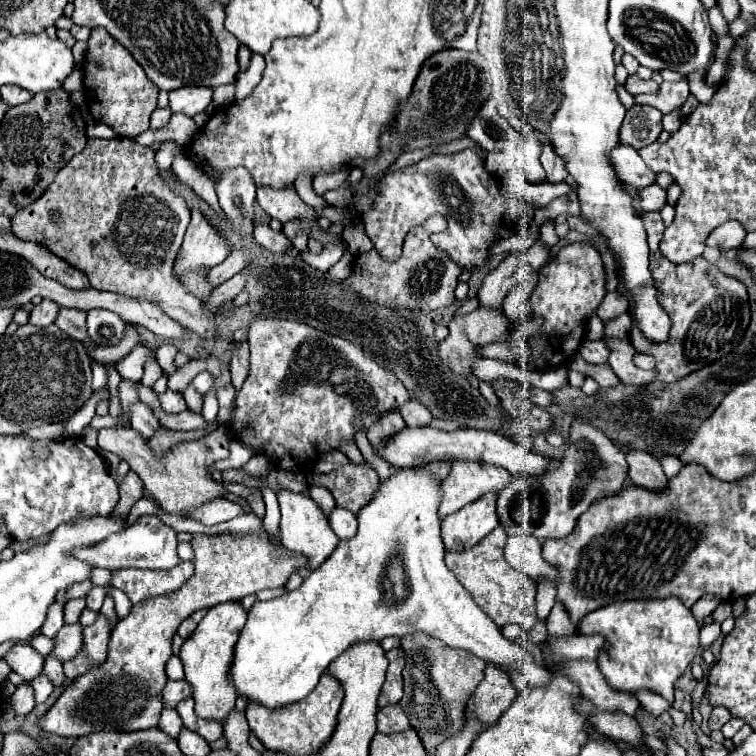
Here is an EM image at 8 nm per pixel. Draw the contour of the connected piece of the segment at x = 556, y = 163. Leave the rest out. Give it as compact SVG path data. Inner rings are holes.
M533 130L533 134L541 142L541 164L547 172L547 182L563 182L569 176L565 160L555 152L555 146L551 146L551 140L545 134L539 130Z

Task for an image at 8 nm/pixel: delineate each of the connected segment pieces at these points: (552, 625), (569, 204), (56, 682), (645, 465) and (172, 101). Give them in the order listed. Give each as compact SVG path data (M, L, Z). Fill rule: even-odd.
M555 604L547 616L547 630L549 636L573 636L577 626L569 620L569 614L563 610L561 604Z
M571 192L569 196L553 200L549 206L545 206L541 210L535 210L535 222L541 226L543 220L547 220L547 218L555 220L561 214L573 214L573 216L581 217L581 204L579 204L575 192Z
M51 656L45 658L45 670L43 672L49 676L49 680L53 682L53 686L63 686L67 682L67 678L63 674L63 668L61 668L61 662L55 660L55 658L51 658Z
M629 450L627 452L627 464L629 464L629 480L633 484L639 484L643 488L659 488L663 482L667 482L667 476L661 470L659 460L643 450Z
M187 86L187 88L177 88L169 92L169 108L171 112L179 112L185 116L195 116L207 108L211 102L213 90L205 86Z

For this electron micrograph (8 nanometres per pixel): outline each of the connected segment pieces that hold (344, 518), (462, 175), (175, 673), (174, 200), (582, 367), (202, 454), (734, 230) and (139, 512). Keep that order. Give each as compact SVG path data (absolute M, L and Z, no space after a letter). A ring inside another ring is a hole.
M341 506L333 508L331 514L327 516L327 520L329 520L331 530L333 530L341 540L343 540L343 538L351 538L351 536L355 534L355 530L357 530L357 518L355 518L355 514L353 514L351 510L347 510L347 508L341 508Z
M469 148L452 154L431 154L425 160L385 176L377 186L373 206L363 212L359 220L375 244L375 250L387 262L395 262L401 258L407 232L423 224L431 214L441 214L447 220L447 230L431 234L431 240L463 268L475 268L483 266L505 208L507 196L499 190L497 180L483 168L481 154Z
M171 656L169 662L165 664L165 674L169 680L183 680L183 664L179 656Z
M89 138L83 152L75 154L71 162L59 170L47 192L31 206L15 214L11 224L17 238L45 244L53 254L83 270L91 282L91 288L153 302L161 306L175 322L189 326L189 330L193 330L197 336L205 340L217 338L219 330L215 312L207 310L199 298L191 296L181 282L173 278L171 270L189 224L189 208L183 196L177 194L161 176L151 146L141 146L133 138Z
M575 354L575 358L571 358L569 368L571 368L571 370L581 372L583 376L591 376L591 378L595 378L595 380L597 380L597 384L599 384L601 388L613 388L613 386L621 384L621 380L619 380L619 378L617 378L617 374L609 368L609 364L593 366L593 364L583 362L583 358L581 358L579 354Z
M219 426L211 434L203 436L201 440L191 442L179 442L169 452L155 456L149 442L137 432L127 428L101 428L99 430L99 448L109 450L117 454L121 460L125 460L133 472L139 474L139 478L145 484L145 490L159 502L159 506L171 514L187 516L187 510L191 506L199 506L199 502L207 502L207 498L219 498L223 496L223 486L213 482L207 474L209 468L221 460L229 458L229 440L227 440L227 428Z
M727 222L727 224L717 226L715 230L711 230L711 234L707 236L707 246L717 248L721 252L727 252L731 248L741 246L745 234L747 232L737 222Z
M143 497L141 500L137 501L133 508L131 509L129 516L126 520L126 527L131 526L140 516L150 514L157 515L159 511L159 506L152 499Z

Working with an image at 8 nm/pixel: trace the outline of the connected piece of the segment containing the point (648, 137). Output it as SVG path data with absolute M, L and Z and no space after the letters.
M641 104L631 106L621 124L619 140L623 144L635 146L637 150L655 142L659 130L663 130L661 118L663 114L653 106L641 106Z

